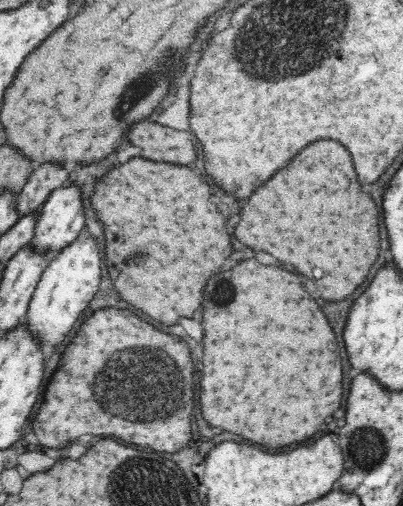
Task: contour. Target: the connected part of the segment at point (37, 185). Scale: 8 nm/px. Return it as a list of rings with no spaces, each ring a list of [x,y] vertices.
[[[59,162],[40,164],[28,177],[28,182],[23,186],[22,192],[17,195],[17,215],[28,216],[32,212],[39,212],[50,194],[67,184],[69,174],[66,169],[64,164],[59,164]]]

